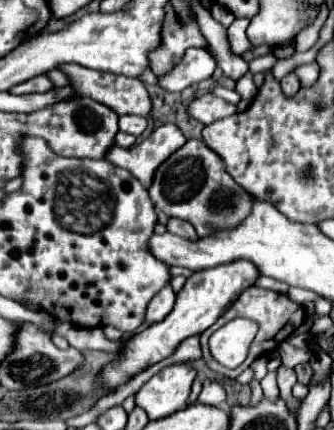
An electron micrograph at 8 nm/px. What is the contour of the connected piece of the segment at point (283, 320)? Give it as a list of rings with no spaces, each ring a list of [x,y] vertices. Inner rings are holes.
[[[251,286],[239,298],[235,301],[235,304],[213,324],[213,326],[209,326],[207,330],[201,334],[201,350],[203,350],[203,360],[205,360],[205,364],[211,368],[211,370],[215,370],[215,372],[219,372],[219,374],[223,374],[223,376],[227,376],[227,378],[237,378],[257,356],[261,356],[261,354],[269,354],[269,352],[273,352],[273,350],[277,350],[277,346],[285,340],[285,338],[289,338],[301,324],[303,324],[303,320],[305,320],[305,308],[301,306],[301,304],[297,304],[297,302],[293,302],[293,300],[289,300],[287,298],[287,294],[283,294],[283,292],[273,292],[273,290],[265,290],[265,288],[258,288],[256,286]],[[233,318],[251,318],[251,320],[255,320],[255,322],[259,322],[259,334],[255,336],[255,340],[253,340],[253,344],[251,344],[251,348],[249,348],[249,356],[247,356],[247,360],[237,368],[237,370],[227,370],[225,366],[221,366],[221,364],[217,364],[213,358],[211,358],[211,354],[209,354],[208,341],[209,336],[213,334],[217,330],[217,328],[221,328],[223,324],[227,324],[229,320],[233,320]]]

